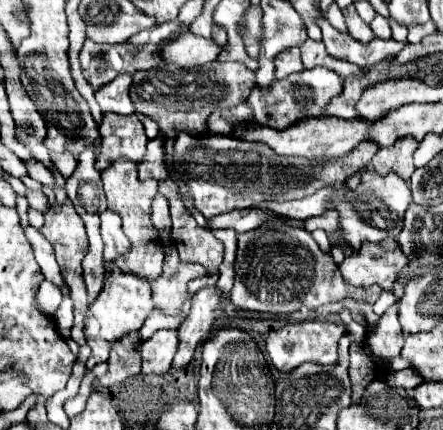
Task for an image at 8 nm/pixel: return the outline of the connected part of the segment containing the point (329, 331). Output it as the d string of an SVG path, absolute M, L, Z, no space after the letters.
M301 321L301 323L291 323L285 327L279 327L269 333L265 351L271 361L271 365L279 371L293 371L305 361L329 365L337 361L337 343L339 337L345 333L341 325L335 323L325 323L325 321Z

